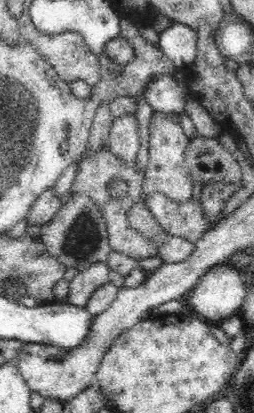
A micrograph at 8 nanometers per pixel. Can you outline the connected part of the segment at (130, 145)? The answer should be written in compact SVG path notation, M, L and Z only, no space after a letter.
M127 113L119 119L115 119L111 137L109 141L109 151L115 155L119 161L125 161L127 165L137 159L139 153L139 127L137 127L137 117L135 113Z

